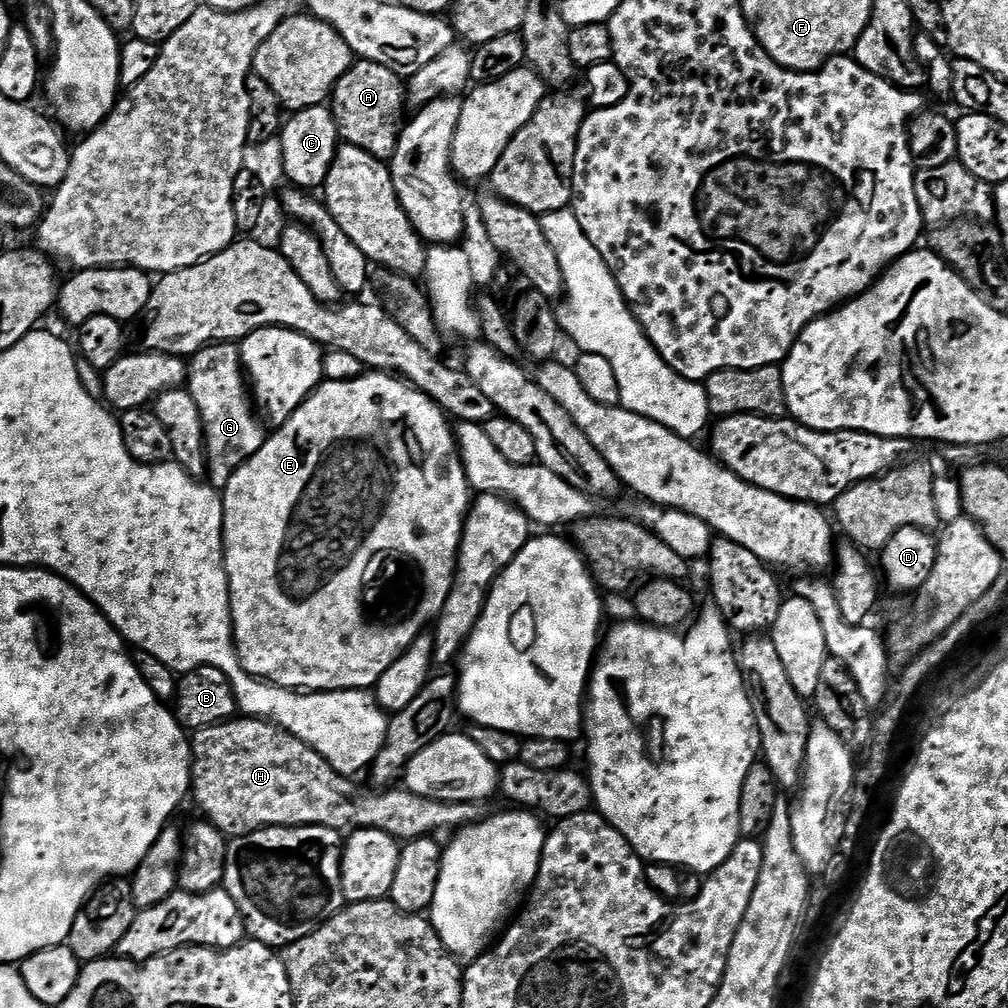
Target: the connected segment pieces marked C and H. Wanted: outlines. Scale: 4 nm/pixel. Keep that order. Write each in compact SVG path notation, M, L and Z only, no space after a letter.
M319 104L301 112L291 113L283 121L278 139L282 146L285 181L300 190L323 189L326 174L330 174L334 154L341 143L340 132L336 129L336 120L332 117L331 107Z
M233 718L225 720L222 724L214 726L206 726L205 728L195 729L192 741L192 787L190 789L191 799L196 799L196 804L201 808L203 815L208 823L213 824L219 832L224 833L225 837L235 838L245 836L251 832L257 832L263 828L301 828L302 826L322 826L323 828L332 828L336 832L343 833L344 828L347 830L355 830L358 828L373 828L374 830L382 830L386 834L390 834L397 842L407 842L409 840L417 840L423 836L432 836L440 834L443 828L452 828L451 830L459 830L466 828L470 824L477 824L478 821L485 819L486 811L483 803L471 804L470 802L442 802L434 798L426 798L408 791L403 786L392 786L387 790L376 790L376 793L363 792L355 783L355 779L338 774L332 769L320 755L310 746L306 746L298 738L294 738L294 734L290 734L286 730L282 730L277 724L271 724L268 720L253 720L251 718Z

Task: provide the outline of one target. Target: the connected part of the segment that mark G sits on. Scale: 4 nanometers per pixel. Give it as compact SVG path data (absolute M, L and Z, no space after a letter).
M235 343L210 344L187 361L186 387L202 414L204 423L204 454L208 457L207 483L217 490L230 482L234 470L242 466L266 439L266 428L254 411L254 400L246 383L240 349Z

